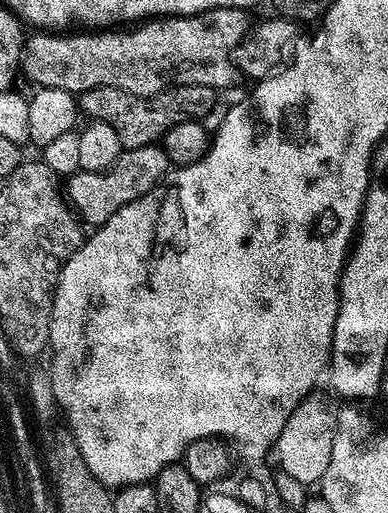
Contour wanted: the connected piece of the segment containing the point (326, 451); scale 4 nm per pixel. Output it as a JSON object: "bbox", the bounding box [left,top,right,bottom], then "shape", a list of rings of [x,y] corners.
{"bbox":[274,395,338,485],"shape":[[[311,395],[305,398],[284,425],[278,437],[274,455],[278,467],[286,475],[293,476],[305,485],[319,484],[331,463],[333,440],[338,426],[338,412],[328,400]]]}

